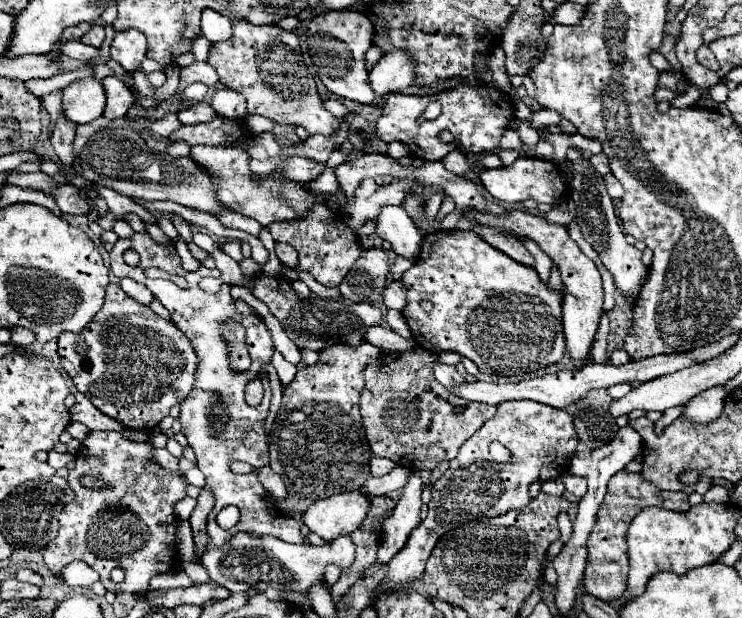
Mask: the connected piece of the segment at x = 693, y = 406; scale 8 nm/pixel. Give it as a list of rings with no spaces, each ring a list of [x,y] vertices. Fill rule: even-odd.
[[[720,385],[710,387],[710,389],[702,391],[702,395],[696,395],[694,399],[690,399],[690,403],[686,403],[682,419],[690,421],[690,423],[712,423],[714,419],[720,417],[724,399],[726,399],[724,387],[720,387]]]

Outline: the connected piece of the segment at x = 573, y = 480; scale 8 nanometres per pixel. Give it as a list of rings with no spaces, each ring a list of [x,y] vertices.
[[[564,473],[562,481],[564,481],[564,487],[566,487],[568,493],[572,493],[574,497],[584,497],[584,493],[586,493],[586,481],[582,477],[574,477],[570,473]]]

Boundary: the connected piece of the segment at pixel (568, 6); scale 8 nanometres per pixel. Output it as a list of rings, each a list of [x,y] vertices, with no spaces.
[[[566,1],[566,3],[562,3],[562,5],[554,11],[552,21],[544,23],[542,35],[544,35],[544,33],[550,35],[552,29],[554,29],[554,25],[576,25],[576,23],[580,23],[582,15],[584,15],[584,7],[582,7],[582,5],[576,5],[576,3],[572,3],[572,1]]]

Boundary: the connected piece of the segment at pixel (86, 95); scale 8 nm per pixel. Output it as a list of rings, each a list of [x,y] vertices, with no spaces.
[[[94,77],[72,81],[64,87],[62,113],[74,123],[90,123],[104,113],[106,95],[102,83]]]

